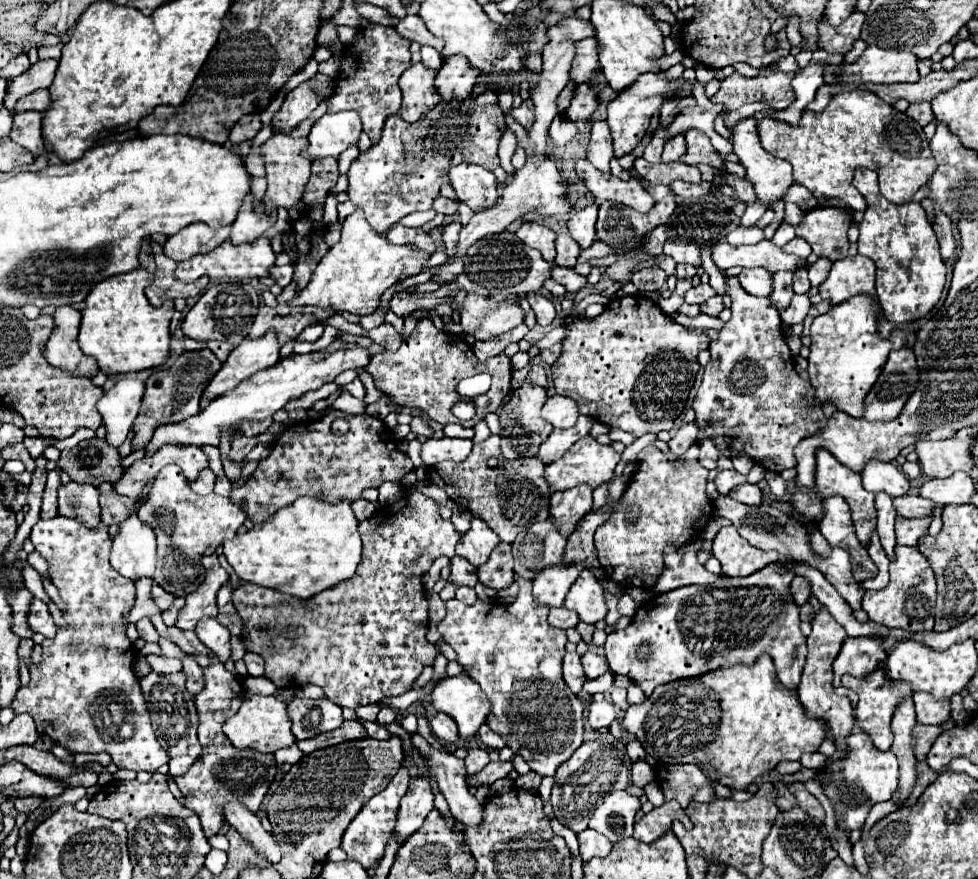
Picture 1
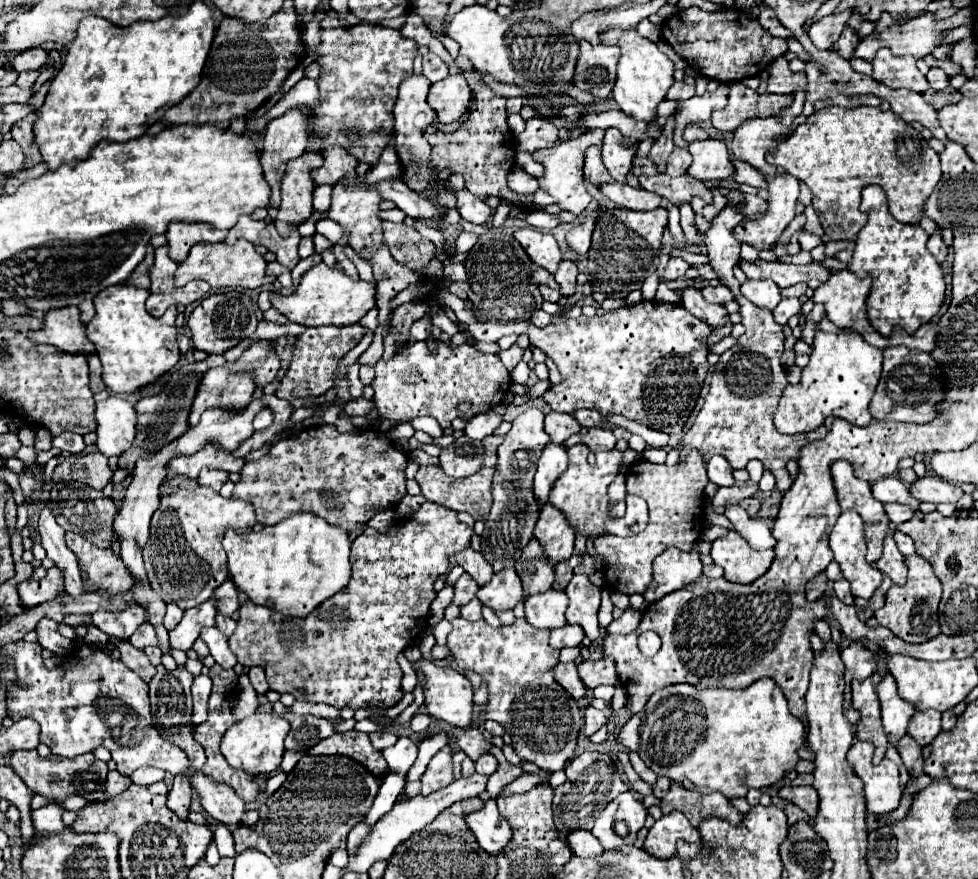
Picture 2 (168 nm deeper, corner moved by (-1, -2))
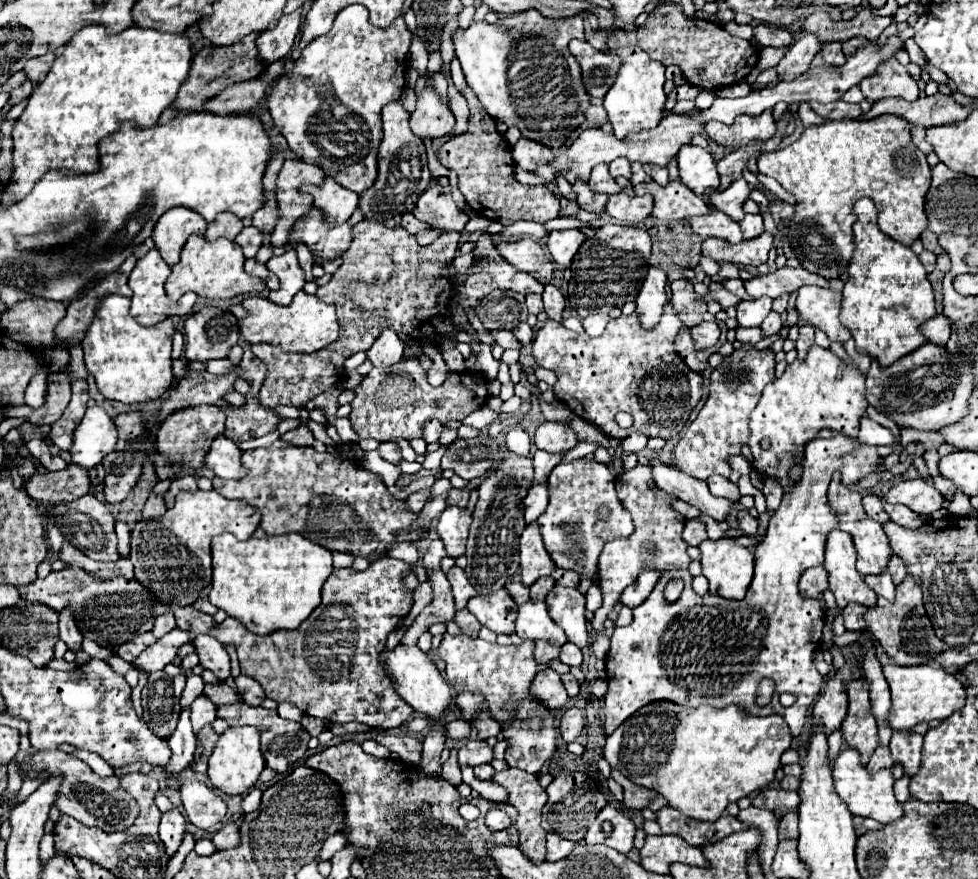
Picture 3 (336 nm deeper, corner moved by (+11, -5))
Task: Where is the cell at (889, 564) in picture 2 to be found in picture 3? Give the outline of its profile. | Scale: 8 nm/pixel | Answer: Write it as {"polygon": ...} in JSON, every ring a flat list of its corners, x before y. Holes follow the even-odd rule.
{"polygon":[[882,571,882,575,866,575,864,581,882,597,886,597,888,601,894,601,894,581,892,575,886,571]]}

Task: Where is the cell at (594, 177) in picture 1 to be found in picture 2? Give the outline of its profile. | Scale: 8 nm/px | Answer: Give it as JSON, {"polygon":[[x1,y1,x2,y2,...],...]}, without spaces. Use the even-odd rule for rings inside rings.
{"polygon":[[612,182,612,184,602,184,600,192,604,196,608,196,618,208,626,208,626,210,654,210,660,206,662,198,658,194,646,192,642,188,632,188,628,184,620,184,620,182]]}

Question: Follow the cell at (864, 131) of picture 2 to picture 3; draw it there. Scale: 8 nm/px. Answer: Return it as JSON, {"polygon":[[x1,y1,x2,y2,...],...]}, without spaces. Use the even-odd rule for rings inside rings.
{"polygon":[[880,115,876,119,842,119,842,121,824,119,824,123,820,123,820,125,806,127,804,133,800,135,800,139,796,139,788,147,784,147,780,151,766,151,766,153,762,153,758,157,758,171,764,173,764,175,768,175,768,177,774,177,788,193,792,193,796,197,796,215,794,215,794,219,788,225,788,237,790,237,792,253,802,261,802,267,804,269,808,269,810,273,822,275,824,279,838,277,840,275,840,269,846,267,848,261,850,261,850,257,852,257,852,251,854,251,854,245,852,245,852,225,856,221,856,217,852,215,852,205,860,197,870,197,874,201,874,205,878,207,878,227,886,235,890,235,892,239,898,239,904,245,912,245,912,241,918,239,920,233,928,225,928,219,926,219,926,213,924,213,924,197,926,197,926,191,930,187,930,165,926,163,926,155,922,151,918,151,918,147,910,139,910,125,908,125,908,121,904,121,902,117,896,117,896,115]]}

